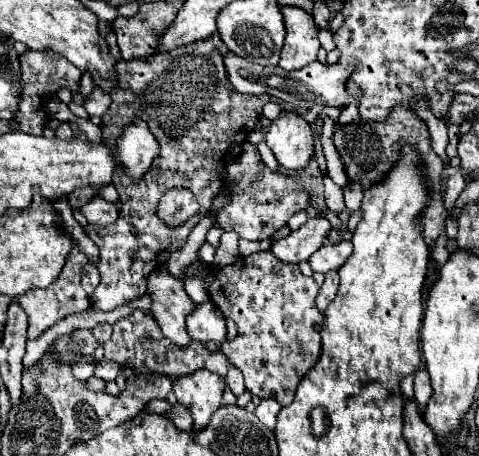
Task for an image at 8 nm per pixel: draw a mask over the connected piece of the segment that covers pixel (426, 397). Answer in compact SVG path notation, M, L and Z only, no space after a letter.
M420 369L414 377L414 397L420 407L424 407L432 397L432 385L430 385L430 377L426 369Z

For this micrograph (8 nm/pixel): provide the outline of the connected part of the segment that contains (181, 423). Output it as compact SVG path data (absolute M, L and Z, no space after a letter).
M176 403L166 417L168 417L180 431L186 431L186 433L192 431L192 413L188 413L188 409L184 409L184 405Z

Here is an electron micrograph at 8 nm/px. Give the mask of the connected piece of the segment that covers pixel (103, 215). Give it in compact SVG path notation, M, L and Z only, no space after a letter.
M92 197L86 205L82 205L82 215L88 219L88 223L92 225L112 225L112 221L116 221L118 217L118 207L114 203L104 201L102 197Z

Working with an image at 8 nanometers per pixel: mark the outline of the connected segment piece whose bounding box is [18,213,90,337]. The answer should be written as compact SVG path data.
M60 213L54 215L54 221L58 225L58 231L64 233L64 235L68 235L68 239L72 241L72 251L70 251L70 255L66 259L66 265L64 265L60 277L56 281L52 281L52 285L48 285L46 289L30 289L28 293L24 293L24 295L18 297L22 309L28 313L28 337L40 337L48 327L52 327L60 319L68 317L70 313L82 313L82 311L86 311L90 307L90 297L86 295L86 291L80 285L80 271L88 263L88 257L80 251L78 241L72 239L72 235L64 229Z

